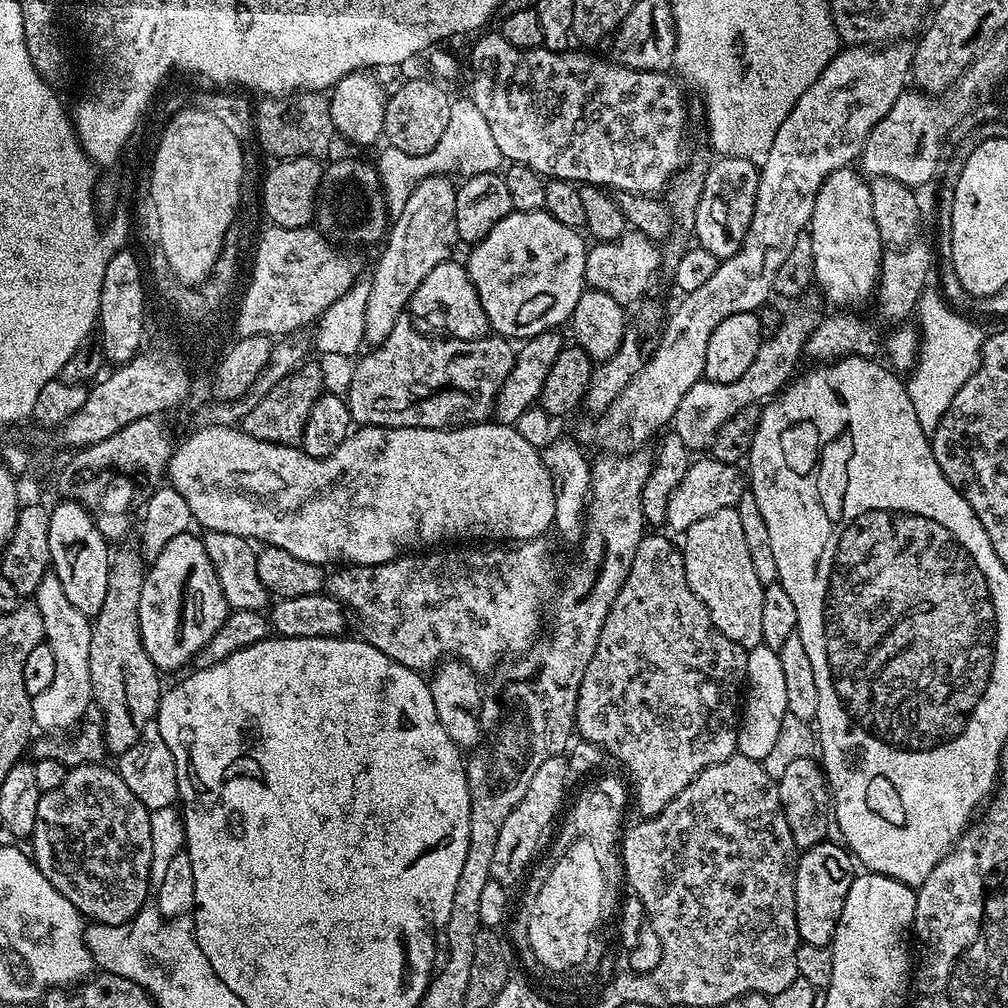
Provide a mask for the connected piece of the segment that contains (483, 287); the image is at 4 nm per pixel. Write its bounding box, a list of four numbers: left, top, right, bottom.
[466,212,588,342]

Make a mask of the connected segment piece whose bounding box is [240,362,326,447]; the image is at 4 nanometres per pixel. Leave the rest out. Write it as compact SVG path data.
M311 362L301 364L296 371L282 378L282 382L278 382L278 386L274 386L274 390L270 390L270 394L266 394L266 398L262 398L254 410L250 410L250 414L244 416L240 424L241 431L271 444L299 447L307 416L325 388L319 366Z

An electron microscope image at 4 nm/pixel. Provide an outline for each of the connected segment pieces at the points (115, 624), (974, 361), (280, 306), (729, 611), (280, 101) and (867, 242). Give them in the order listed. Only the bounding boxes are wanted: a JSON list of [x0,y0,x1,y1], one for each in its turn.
[[90,546,162,754],[906,286,986,434],[236,226,362,338],[683,508,765,650],[254,90,338,161],[810,167,886,304]]

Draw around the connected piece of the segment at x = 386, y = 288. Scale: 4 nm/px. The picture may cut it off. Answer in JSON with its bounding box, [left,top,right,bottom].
[364,176,458,346]

